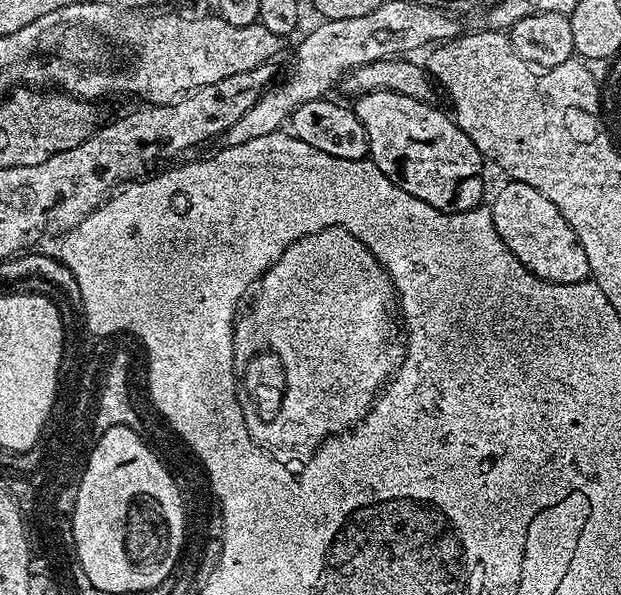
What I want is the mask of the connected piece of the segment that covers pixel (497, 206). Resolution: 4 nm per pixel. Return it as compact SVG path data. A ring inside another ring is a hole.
M514 179L490 201L494 230L498 230L498 238L506 242L510 254L530 270L538 278L555 284L582 282L592 275L590 262L586 258L586 250L582 250L582 242L578 242L578 234L562 218L558 206L546 198L546 194L534 190L534 186L526 186L526 182Z

